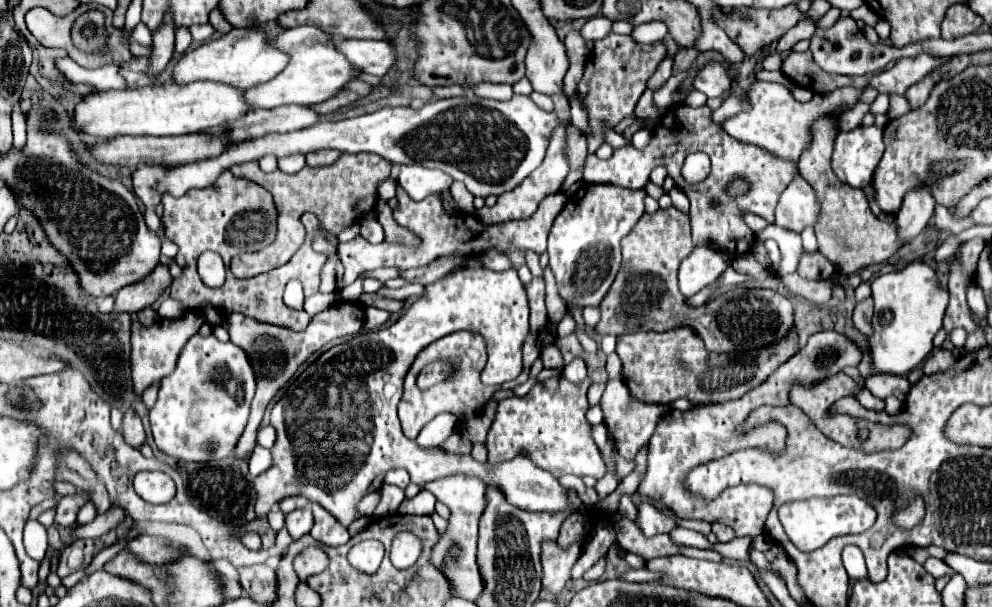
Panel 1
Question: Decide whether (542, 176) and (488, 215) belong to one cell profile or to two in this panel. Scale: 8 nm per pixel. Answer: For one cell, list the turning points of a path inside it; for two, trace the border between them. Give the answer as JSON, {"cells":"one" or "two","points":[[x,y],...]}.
{"cells":"one","points":[[535,191],[493,212]]}

